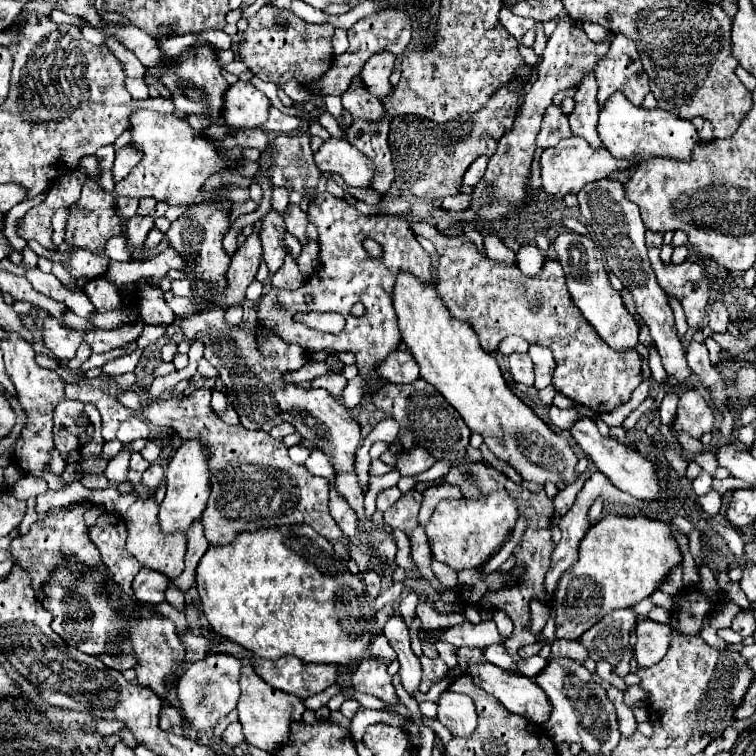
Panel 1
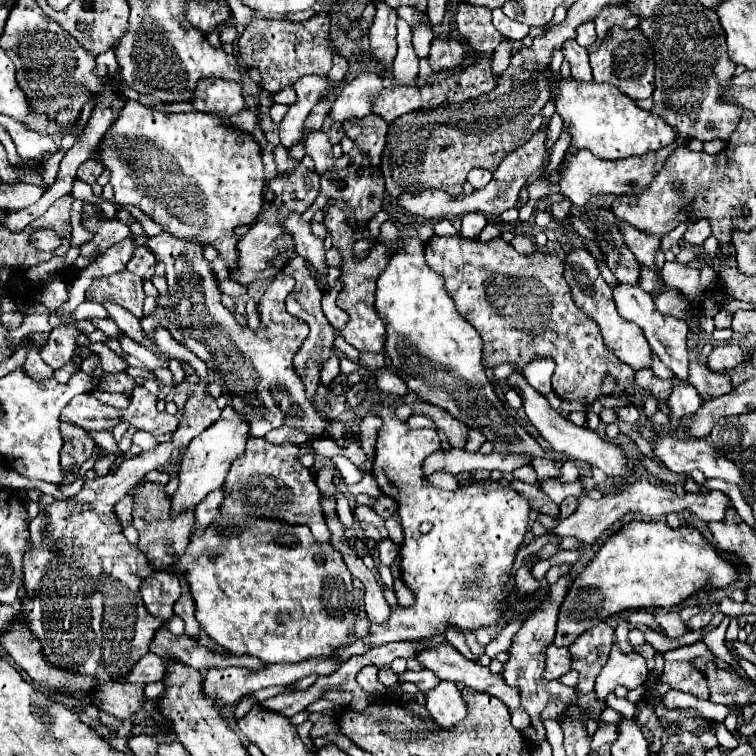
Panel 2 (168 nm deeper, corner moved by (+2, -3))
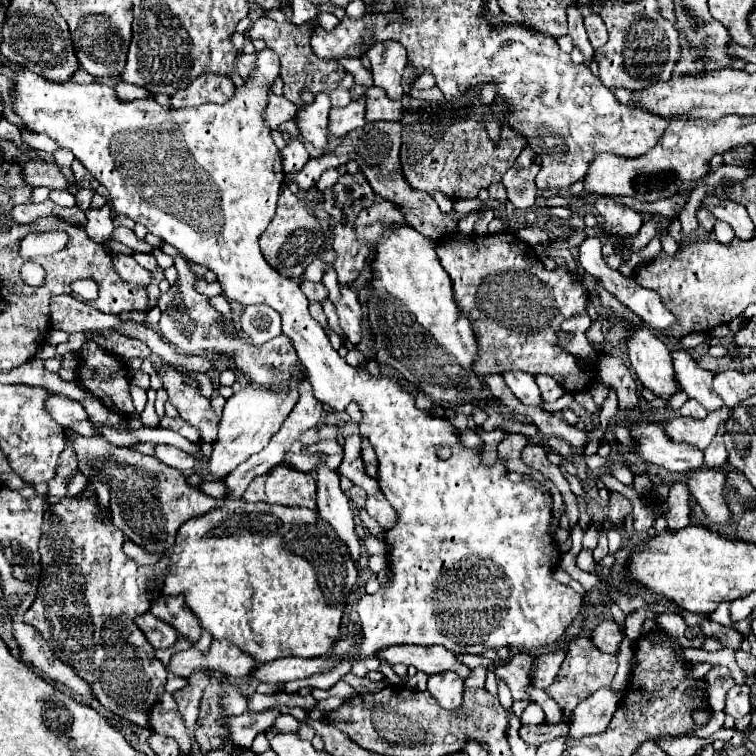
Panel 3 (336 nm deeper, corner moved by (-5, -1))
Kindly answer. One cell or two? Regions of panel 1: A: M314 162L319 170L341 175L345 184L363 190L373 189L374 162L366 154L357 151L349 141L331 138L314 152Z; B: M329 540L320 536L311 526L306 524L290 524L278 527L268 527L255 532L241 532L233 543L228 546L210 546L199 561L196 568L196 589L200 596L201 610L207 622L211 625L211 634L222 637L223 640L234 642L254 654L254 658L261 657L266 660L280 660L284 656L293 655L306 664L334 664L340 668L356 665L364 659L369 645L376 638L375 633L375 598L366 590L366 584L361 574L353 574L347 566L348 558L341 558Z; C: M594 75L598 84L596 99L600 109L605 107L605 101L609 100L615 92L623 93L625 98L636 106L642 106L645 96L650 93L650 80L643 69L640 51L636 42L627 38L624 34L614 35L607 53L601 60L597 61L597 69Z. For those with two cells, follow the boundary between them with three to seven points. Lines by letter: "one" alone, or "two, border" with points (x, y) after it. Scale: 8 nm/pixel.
A: one
B: one
C: one

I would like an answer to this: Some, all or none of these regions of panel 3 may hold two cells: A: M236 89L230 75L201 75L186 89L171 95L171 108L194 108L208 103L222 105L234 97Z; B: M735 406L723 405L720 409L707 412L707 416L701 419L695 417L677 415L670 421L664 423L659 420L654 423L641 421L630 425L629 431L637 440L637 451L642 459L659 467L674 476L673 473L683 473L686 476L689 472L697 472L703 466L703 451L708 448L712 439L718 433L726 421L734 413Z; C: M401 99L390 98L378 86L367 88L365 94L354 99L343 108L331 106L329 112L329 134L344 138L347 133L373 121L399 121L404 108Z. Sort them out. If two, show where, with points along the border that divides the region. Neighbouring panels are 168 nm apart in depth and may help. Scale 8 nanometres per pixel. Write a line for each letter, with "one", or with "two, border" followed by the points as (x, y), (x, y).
A: one
B: two, border (664, 423), (664, 430), (671, 437), (678, 441), (690, 442), (702, 452)
C: two, border (365, 94), (365, 118), (367, 121)

